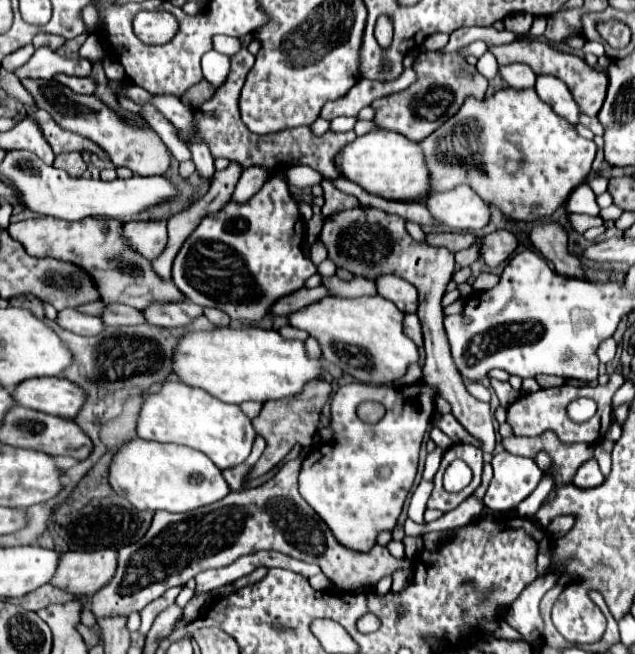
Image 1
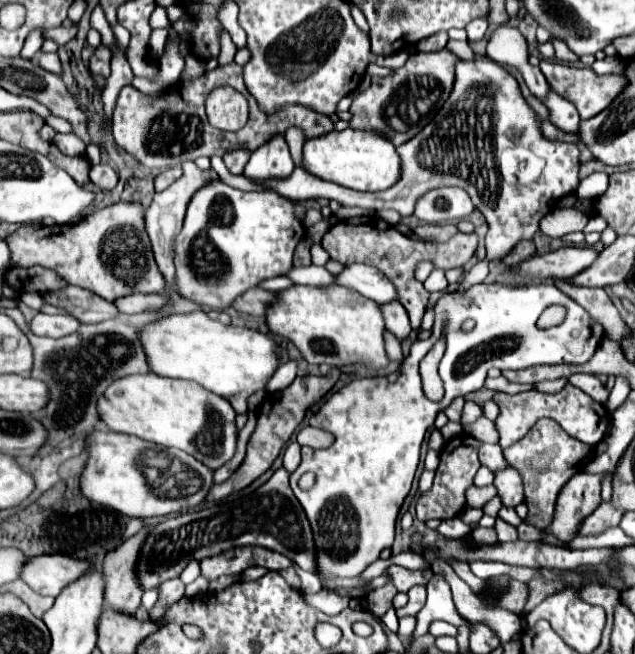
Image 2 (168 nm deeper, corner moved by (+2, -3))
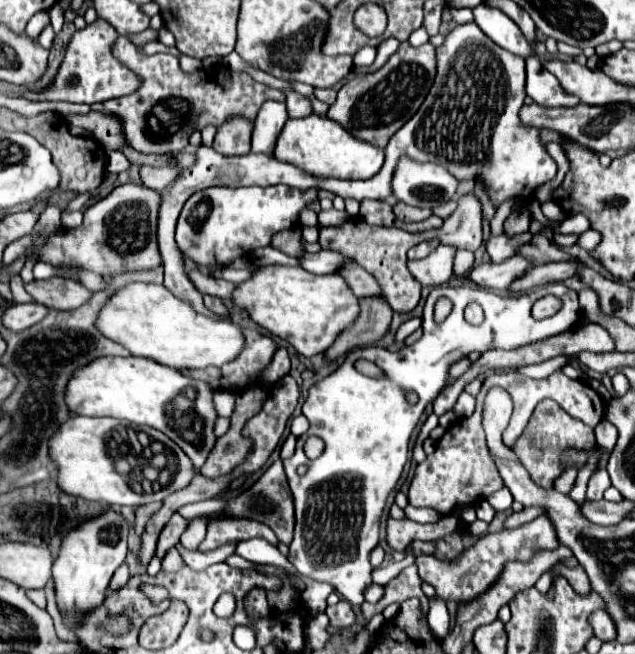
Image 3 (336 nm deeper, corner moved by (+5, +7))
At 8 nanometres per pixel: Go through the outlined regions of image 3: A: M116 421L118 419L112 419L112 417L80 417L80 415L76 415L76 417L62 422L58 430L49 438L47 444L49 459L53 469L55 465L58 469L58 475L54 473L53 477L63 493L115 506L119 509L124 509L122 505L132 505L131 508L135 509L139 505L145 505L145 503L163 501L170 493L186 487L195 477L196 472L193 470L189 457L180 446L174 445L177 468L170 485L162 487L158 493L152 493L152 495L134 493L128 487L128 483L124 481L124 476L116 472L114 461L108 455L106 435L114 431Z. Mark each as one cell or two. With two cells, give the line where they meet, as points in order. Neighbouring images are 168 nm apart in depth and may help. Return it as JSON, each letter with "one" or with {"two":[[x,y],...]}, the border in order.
{"A":"one"}

